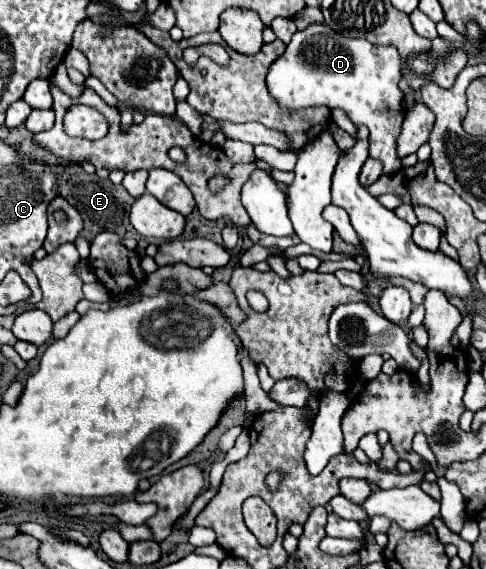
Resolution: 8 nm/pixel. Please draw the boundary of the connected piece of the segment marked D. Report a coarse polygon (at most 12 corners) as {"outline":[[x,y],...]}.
{"outline":[[325,23],[269,67],[279,109],[345,111],[385,175],[403,167],[399,81],[429,81],[459,47],[403,61]]}

